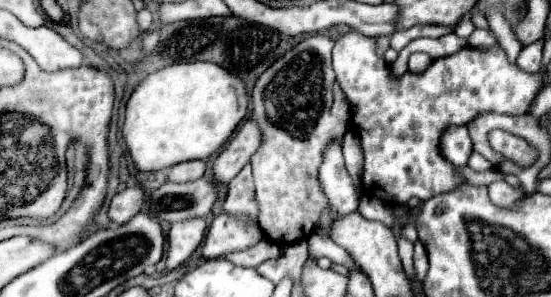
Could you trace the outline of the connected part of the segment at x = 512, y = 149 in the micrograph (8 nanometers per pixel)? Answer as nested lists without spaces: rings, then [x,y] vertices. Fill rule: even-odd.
[[[494,129],[488,133],[488,141],[490,145],[500,151],[504,157],[518,161],[518,163],[530,163],[534,159],[534,147],[530,147],[530,143],[514,133],[506,133],[502,129]]]

